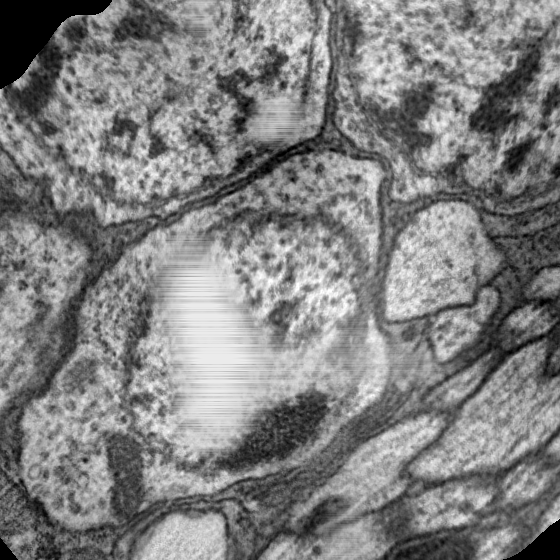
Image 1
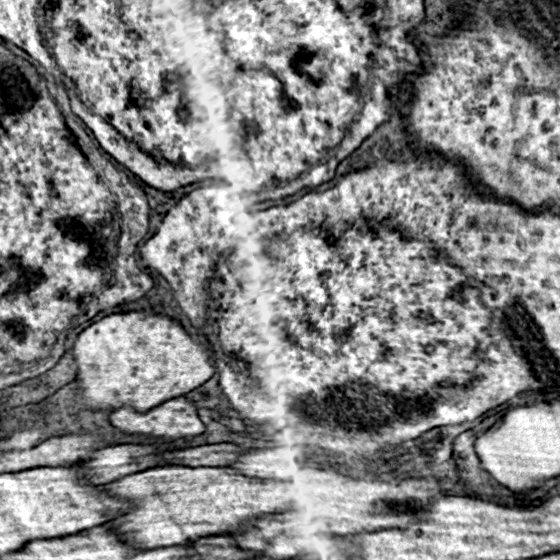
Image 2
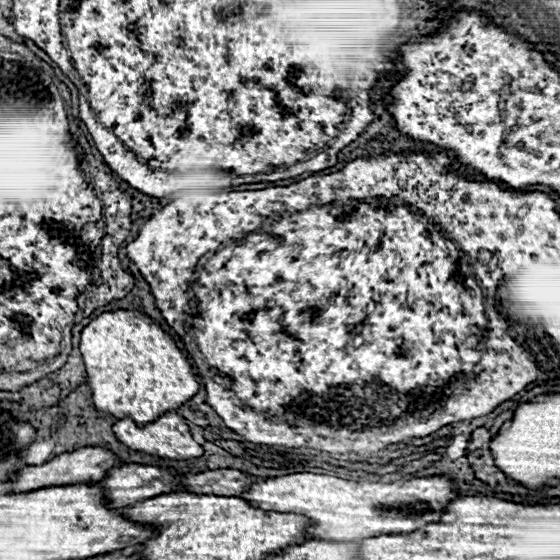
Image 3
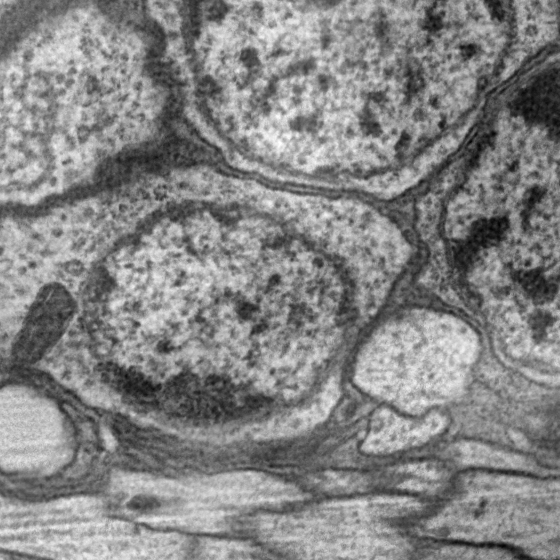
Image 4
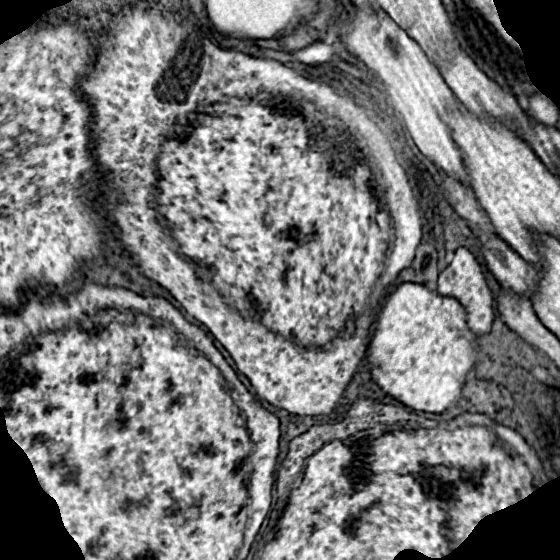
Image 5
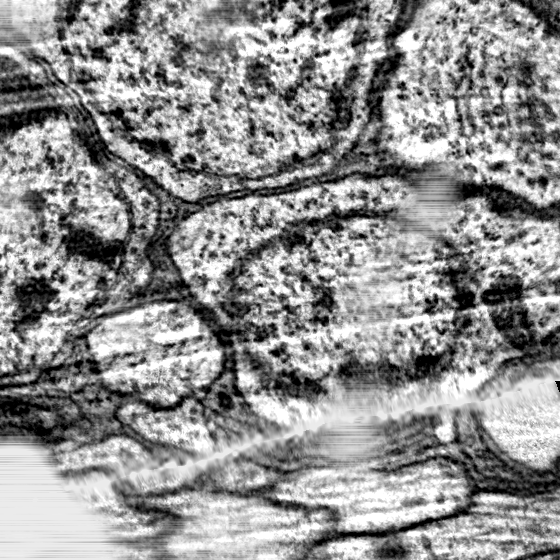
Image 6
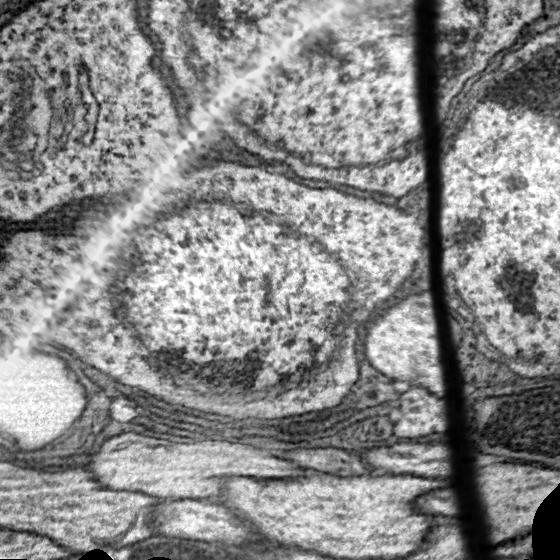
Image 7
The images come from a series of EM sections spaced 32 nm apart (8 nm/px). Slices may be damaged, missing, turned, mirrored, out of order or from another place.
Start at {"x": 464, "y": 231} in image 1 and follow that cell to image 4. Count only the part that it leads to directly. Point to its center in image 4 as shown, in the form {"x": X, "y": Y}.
{"x": 418, "y": 360}

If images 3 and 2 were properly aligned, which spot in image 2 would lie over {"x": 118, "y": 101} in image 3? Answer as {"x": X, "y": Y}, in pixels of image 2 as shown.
{"x": 108, "y": 89}

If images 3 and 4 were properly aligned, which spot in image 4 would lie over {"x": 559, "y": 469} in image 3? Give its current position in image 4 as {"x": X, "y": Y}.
{"x": 10, "y": 464}

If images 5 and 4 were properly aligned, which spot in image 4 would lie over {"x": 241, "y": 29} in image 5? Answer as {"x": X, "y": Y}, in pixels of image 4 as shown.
{"x": 42, "y": 399}

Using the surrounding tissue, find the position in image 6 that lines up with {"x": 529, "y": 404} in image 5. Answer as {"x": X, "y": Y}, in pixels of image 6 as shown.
{"x": 40, "y": 408}

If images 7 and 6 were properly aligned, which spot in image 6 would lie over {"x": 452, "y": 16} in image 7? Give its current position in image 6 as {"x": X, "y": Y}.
{"x": 88, "y": 30}

